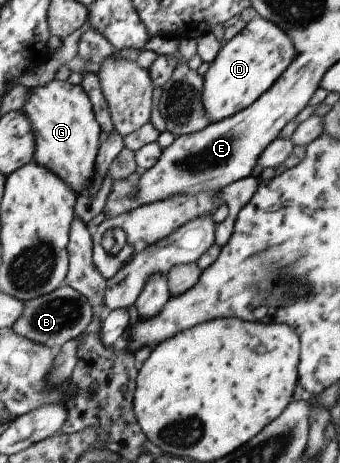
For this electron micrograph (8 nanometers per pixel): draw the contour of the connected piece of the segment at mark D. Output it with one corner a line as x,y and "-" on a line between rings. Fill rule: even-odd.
259,17
246,23
240,32
220,46
202,75
200,100
206,119
218,122
250,106
280,77
294,55
295,50
280,27

